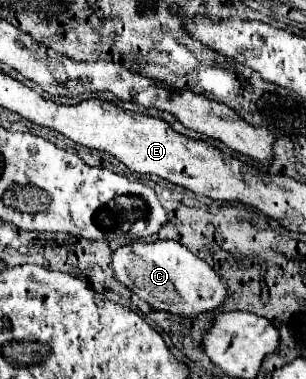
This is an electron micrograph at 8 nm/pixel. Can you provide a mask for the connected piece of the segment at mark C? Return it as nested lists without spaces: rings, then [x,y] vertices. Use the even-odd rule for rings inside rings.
[[[175,239],[121,245],[113,251],[111,269],[113,277],[119,283],[145,299],[153,309],[177,315],[197,315],[203,311],[213,311],[229,295],[227,285],[221,281],[221,277]]]

